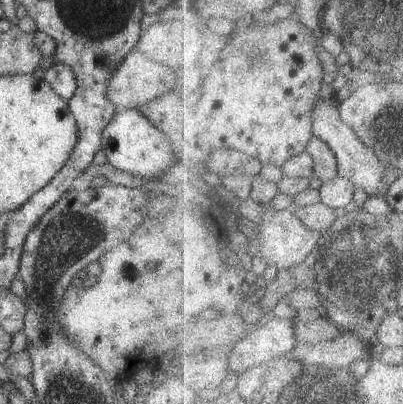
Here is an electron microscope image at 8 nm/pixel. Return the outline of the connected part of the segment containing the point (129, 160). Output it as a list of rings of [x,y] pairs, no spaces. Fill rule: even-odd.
[[[138,109],[121,110],[117,111],[112,122],[104,128],[102,151],[112,167],[133,177],[141,176],[147,184],[160,182],[160,178],[162,181],[171,181],[178,162],[174,162],[172,148],[168,142],[164,142],[164,136],[165,134],[148,122]]]

